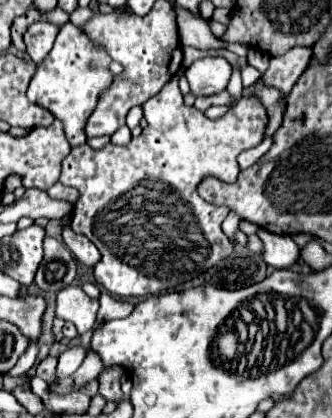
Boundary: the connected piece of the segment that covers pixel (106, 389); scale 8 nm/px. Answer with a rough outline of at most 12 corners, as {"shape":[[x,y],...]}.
{"shape":[[109,366],[99,374],[99,394],[105,400],[121,400],[121,366]]}

